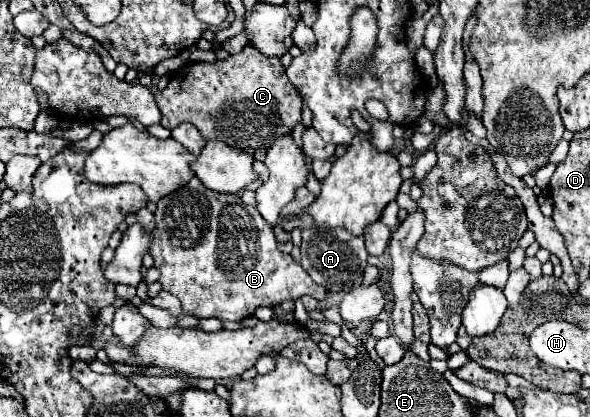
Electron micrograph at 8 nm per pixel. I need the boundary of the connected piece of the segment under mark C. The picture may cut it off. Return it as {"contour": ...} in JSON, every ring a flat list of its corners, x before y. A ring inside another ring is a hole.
{"contour":[[245,46,241,52,229,56,227,60,217,60,213,64,185,64,177,74,171,76,165,90,155,94,155,100,159,104,159,110,163,114,161,126,167,130,173,130,181,122,191,122,197,126,201,136,205,140,223,140,229,142,229,146,237,146,239,150,245,150,255,160,263,160,267,150,271,148,275,134,291,134,291,128,295,128,302,120,303,100,295,86,289,82,285,74,285,66,275,56,265,56,257,52,253,46]]}

